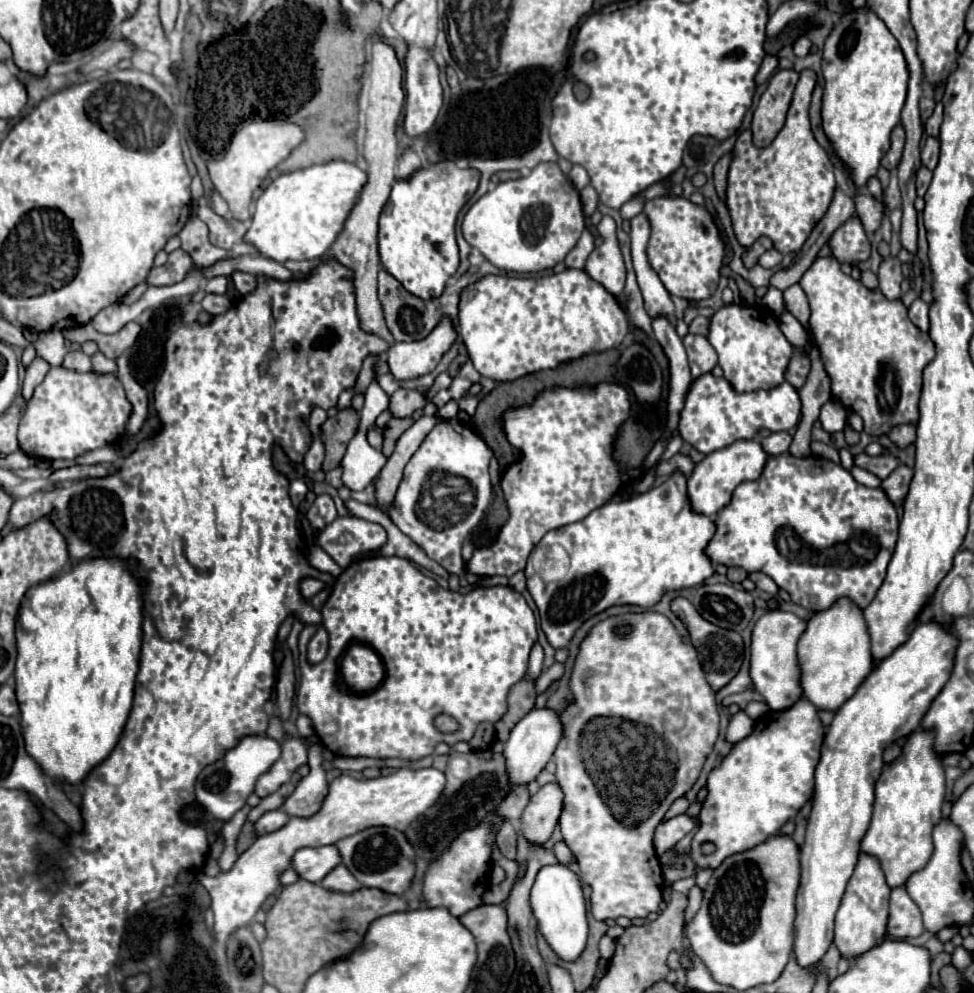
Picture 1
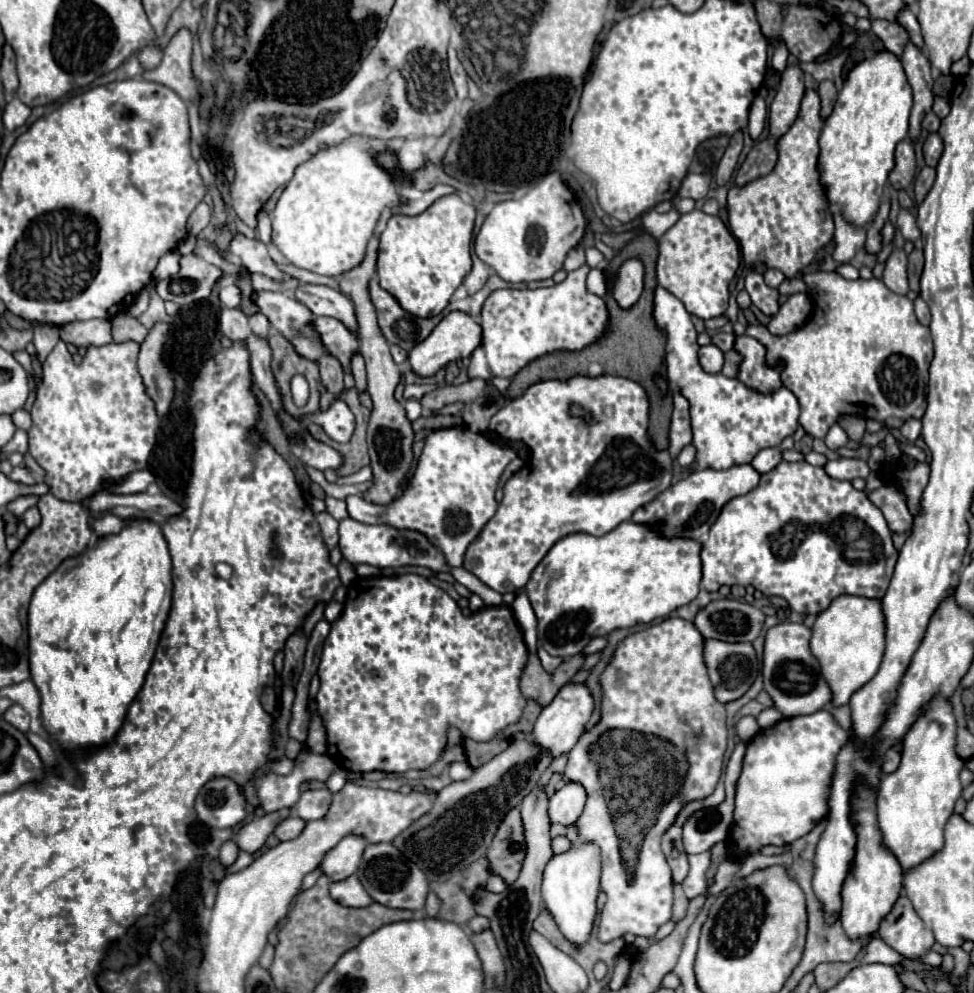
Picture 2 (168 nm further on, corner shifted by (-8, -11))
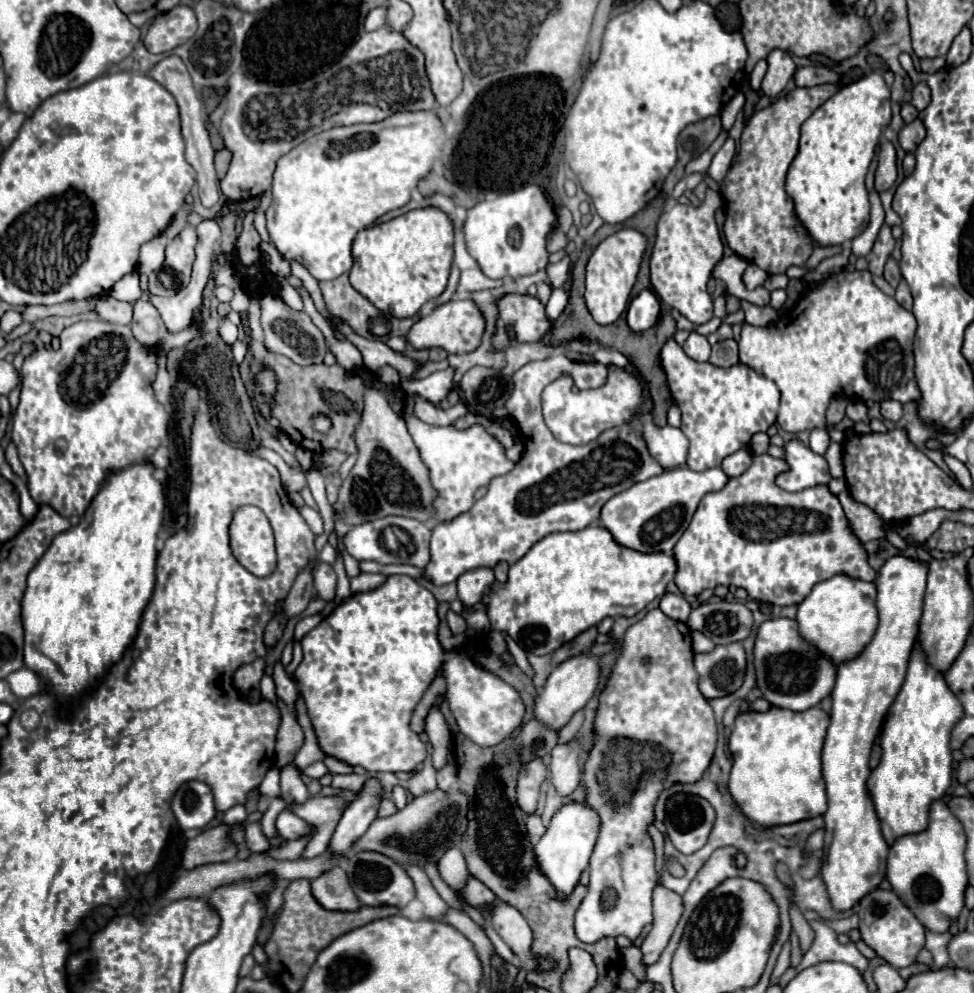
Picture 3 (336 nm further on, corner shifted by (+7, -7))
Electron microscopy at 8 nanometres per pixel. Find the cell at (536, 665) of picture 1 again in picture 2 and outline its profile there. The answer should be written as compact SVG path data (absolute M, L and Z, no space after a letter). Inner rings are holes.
M523 589L517 591L517 599L513 601L511 609L515 613L515 619L517 619L519 627L525 633L525 643L527 643L529 651L537 653L537 617L535 617L535 613L531 609L531 603L529 603Z

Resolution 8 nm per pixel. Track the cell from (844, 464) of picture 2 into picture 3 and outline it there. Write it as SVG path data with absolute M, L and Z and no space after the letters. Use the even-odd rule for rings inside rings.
M800 439L784 443L784 461L788 463L788 471L776 477L776 485L784 491L802 491L816 485L828 485L832 479L826 459L812 453Z

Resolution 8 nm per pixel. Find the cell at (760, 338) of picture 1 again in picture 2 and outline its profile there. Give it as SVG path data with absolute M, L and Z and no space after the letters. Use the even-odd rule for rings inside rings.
M737 335L735 351L741 355L737 379L745 383L749 389L757 393L773 393L783 385L781 383L783 361L775 365L767 365L767 347L759 345L755 337Z

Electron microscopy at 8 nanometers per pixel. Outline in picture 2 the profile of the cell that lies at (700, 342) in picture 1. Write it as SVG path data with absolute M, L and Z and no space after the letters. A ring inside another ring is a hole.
M705 345L699 349L699 363L705 373L721 373L723 353L715 345Z

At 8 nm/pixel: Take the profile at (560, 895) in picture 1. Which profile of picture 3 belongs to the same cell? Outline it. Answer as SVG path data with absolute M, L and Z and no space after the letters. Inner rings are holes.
M570 801L570 803L562 805L552 815L552 821L550 821L546 833L536 843L536 847L534 847L536 863L538 863L540 871L556 887L560 899L566 899L574 891L574 887L576 887L576 883L580 879L580 873L588 867L592 849L594 849L596 839L598 839L598 831L600 831L598 813L594 809L590 809L582 801Z

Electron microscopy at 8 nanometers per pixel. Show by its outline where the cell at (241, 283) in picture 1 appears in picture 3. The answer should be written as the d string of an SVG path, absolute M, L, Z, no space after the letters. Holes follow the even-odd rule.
M264 295L260 299L260 307L262 307L262 327L264 327L264 335L266 335L266 347L270 351L286 355L298 365L314 365L314 363L324 361L324 355L326 355L324 335L304 311L290 309L276 295Z

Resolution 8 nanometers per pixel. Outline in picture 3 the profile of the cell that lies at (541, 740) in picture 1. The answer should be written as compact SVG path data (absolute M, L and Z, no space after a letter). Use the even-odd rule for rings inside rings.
M580 653L576 657L566 659L550 673L544 689L538 693L534 709L536 719L550 729L562 729L572 719L572 715L588 703L588 699L594 695L598 687L598 681L600 681L600 657L590 653Z

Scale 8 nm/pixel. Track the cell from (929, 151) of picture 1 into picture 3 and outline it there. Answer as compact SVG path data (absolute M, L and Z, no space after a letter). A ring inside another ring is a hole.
M914 119L912 123L908 123L900 133L898 133L898 141L902 145L904 151L914 153L916 147L920 145L920 141L926 137L926 127L920 119Z

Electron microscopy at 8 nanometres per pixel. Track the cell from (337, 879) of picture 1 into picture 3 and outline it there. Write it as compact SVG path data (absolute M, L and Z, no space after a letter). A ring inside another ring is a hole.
M334 867L312 881L312 895L328 911L356 911L360 909L358 897L348 887L348 877L342 867Z

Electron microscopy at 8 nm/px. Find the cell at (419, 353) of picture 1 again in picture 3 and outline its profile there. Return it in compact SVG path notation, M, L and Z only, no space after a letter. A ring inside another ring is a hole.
M452 299L440 307L436 307L428 317L420 319L408 333L408 343L414 349L430 349L442 347L448 353L472 353L480 347L482 335L486 331L486 319L478 305L472 299Z

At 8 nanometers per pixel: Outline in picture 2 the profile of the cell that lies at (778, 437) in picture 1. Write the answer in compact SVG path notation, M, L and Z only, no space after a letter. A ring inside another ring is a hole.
M769 447L763 449L755 455L755 459L751 461L751 465L759 471L759 473L769 473L771 469L775 469L775 465L779 465L779 461L783 461L783 455L777 447Z

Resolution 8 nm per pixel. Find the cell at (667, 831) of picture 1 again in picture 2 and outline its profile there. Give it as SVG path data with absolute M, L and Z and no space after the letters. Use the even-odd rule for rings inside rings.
M743 741L737 743L737 747L727 763L727 799L713 809L701 809L701 811L693 813L691 819L687 819L687 823L683 825L685 853L709 851L715 843L719 843L727 837L729 825L733 821L733 789L735 789L735 781L741 773L745 747L747 745Z

